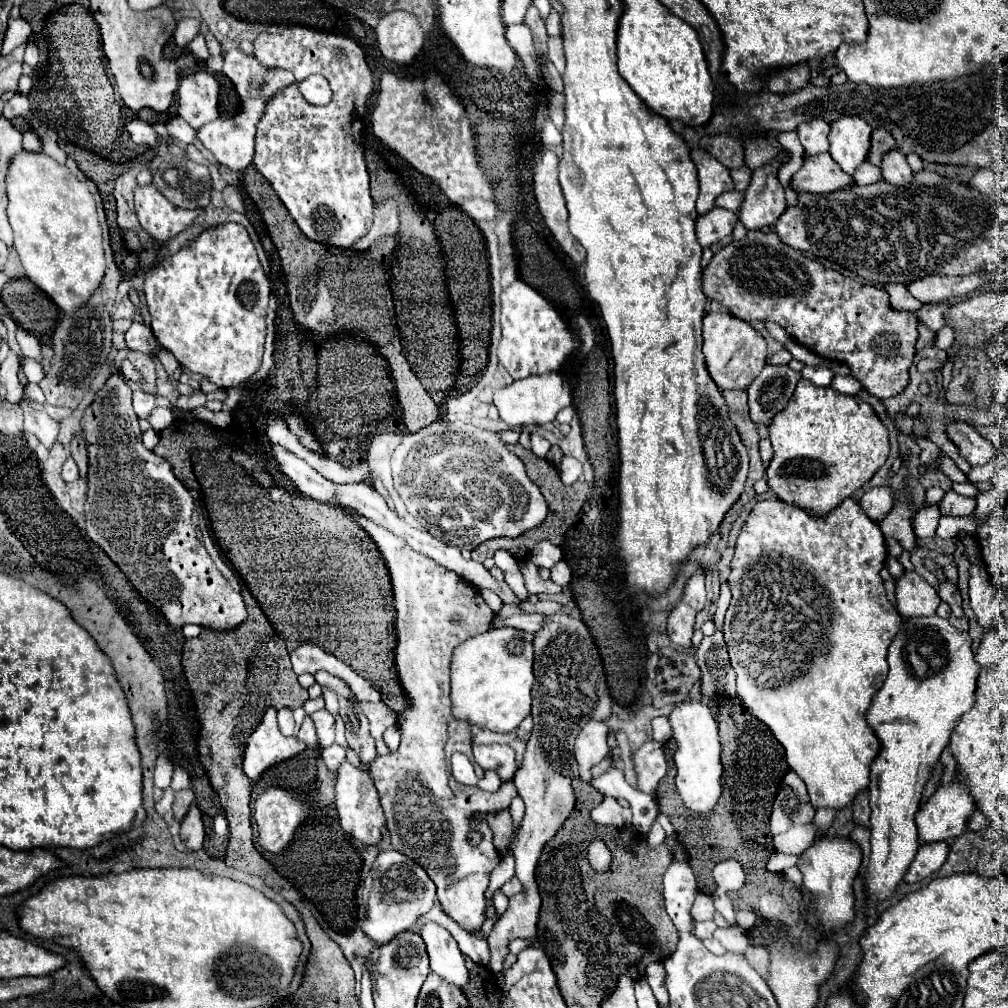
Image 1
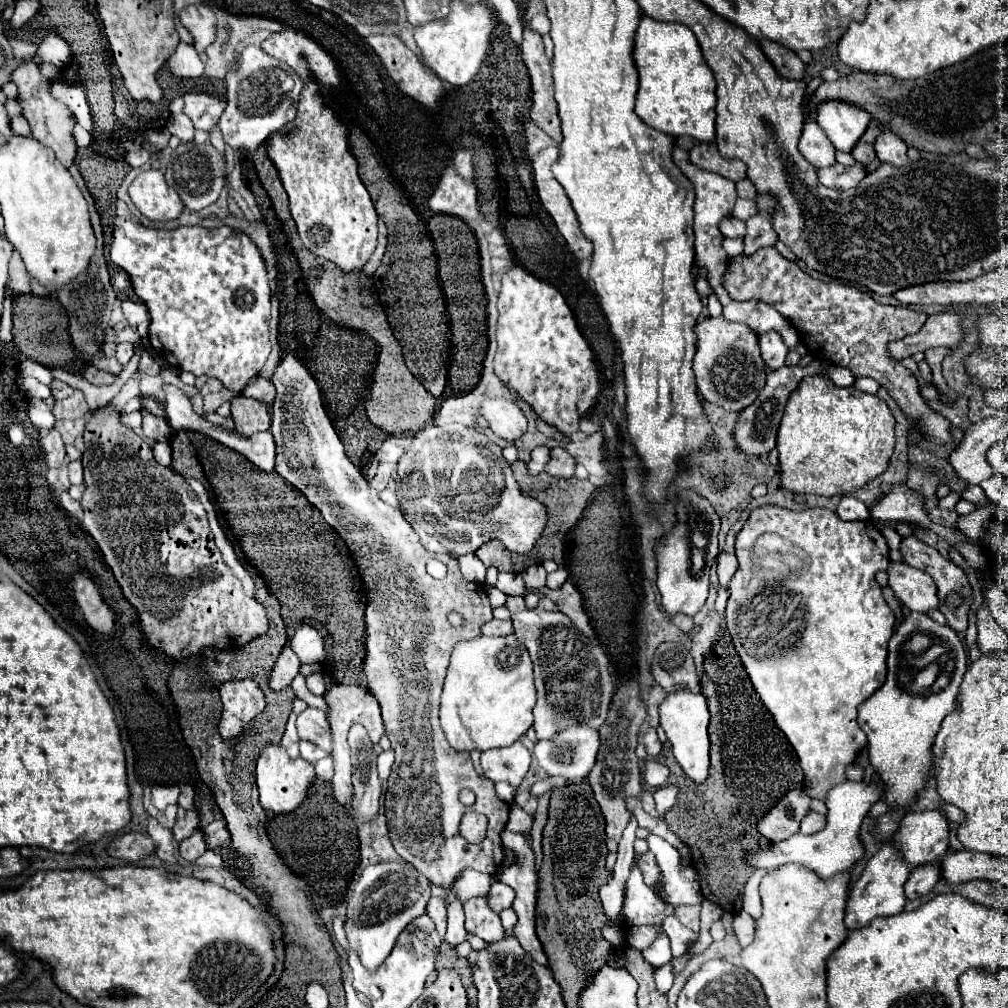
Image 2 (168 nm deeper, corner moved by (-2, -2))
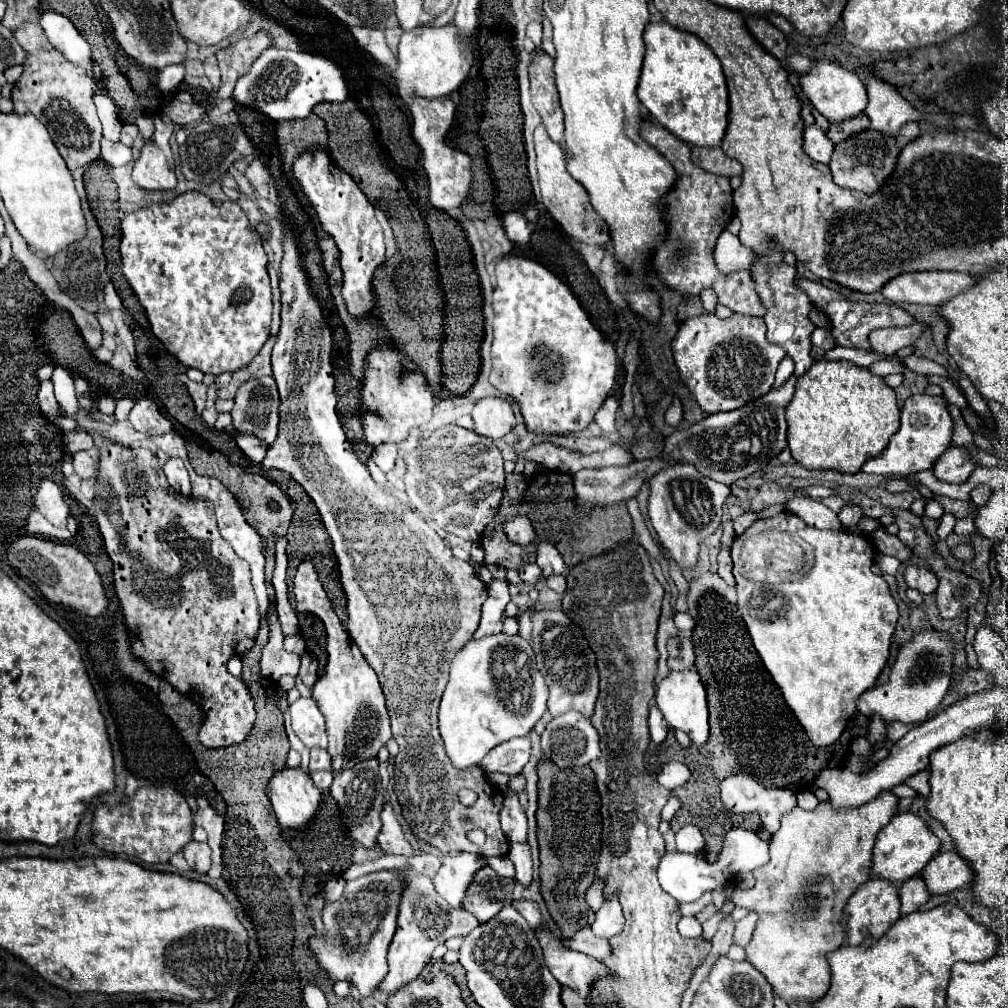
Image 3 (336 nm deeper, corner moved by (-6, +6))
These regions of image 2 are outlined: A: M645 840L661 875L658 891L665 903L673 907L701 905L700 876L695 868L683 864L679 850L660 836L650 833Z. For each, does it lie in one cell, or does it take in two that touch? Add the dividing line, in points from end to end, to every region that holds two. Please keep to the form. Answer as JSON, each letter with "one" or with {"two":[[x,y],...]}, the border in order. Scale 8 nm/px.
{"A":"one"}

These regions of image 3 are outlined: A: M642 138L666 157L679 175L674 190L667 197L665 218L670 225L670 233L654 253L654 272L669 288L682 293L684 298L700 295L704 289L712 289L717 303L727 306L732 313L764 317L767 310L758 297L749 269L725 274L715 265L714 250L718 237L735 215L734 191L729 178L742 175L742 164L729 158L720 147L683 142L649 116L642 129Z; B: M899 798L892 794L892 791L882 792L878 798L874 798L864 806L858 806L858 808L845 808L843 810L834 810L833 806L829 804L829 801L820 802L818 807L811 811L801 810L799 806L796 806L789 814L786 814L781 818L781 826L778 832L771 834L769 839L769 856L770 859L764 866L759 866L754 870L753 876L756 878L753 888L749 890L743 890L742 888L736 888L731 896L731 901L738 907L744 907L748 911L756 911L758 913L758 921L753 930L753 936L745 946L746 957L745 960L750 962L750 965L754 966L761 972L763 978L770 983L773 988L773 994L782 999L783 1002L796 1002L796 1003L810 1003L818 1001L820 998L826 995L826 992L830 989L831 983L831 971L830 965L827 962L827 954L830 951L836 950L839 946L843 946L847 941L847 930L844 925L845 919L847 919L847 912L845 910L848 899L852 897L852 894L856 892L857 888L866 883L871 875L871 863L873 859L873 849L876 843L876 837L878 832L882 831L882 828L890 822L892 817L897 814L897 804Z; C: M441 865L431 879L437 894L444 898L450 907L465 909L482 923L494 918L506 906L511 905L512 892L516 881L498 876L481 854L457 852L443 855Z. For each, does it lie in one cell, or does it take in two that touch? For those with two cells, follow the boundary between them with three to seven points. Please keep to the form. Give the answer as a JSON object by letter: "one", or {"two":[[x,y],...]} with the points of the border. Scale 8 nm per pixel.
{"A":{"two":[[691,145],[690,159],[696,165],[711,173],[725,176],[728,179]]},"B":"one","C":{"two":[[487,865],[483,865],[473,876],[462,898],[463,908]]}}

